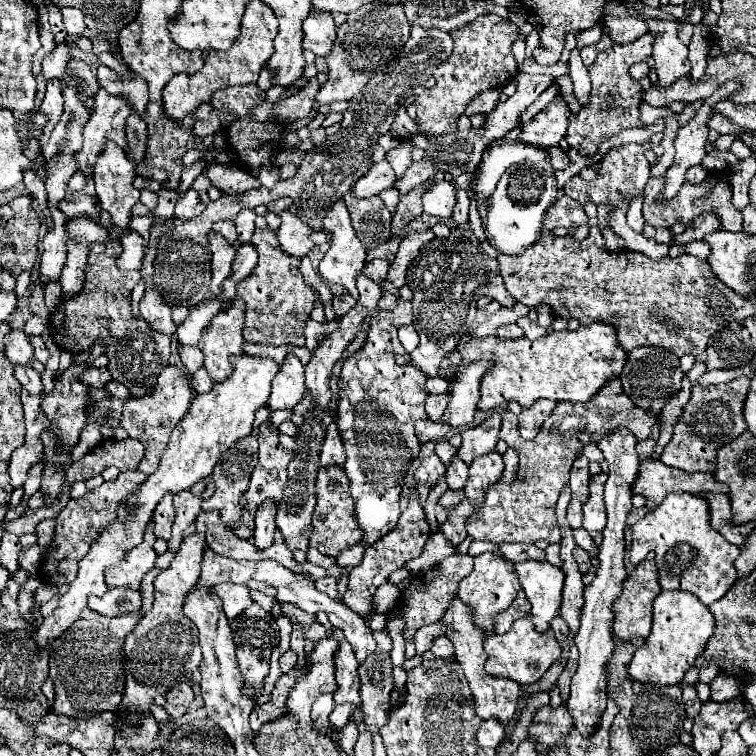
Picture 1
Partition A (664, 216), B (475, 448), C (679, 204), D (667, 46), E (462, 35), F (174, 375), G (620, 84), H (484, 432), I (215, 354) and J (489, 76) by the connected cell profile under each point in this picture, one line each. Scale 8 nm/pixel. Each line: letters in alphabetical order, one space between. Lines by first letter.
A C
B H
D
E J
F
G
I

